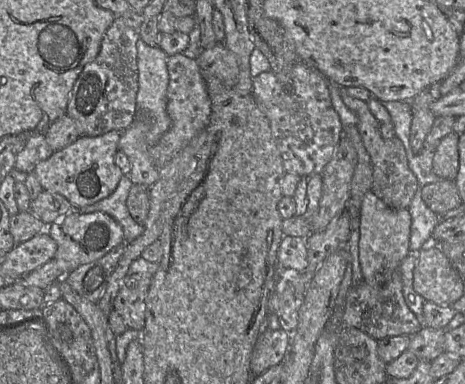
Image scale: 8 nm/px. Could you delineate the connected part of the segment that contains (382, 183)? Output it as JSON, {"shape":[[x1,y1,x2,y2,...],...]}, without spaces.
{"shape":[[340,88,340,96,344,104,356,115,357,128,364,147,370,155,373,166,373,182,371,192,393,209,407,209,416,193,418,181,410,170,407,155,402,142,394,137,386,140,380,133,380,123,372,115,368,103,350,97,346,88]]}

